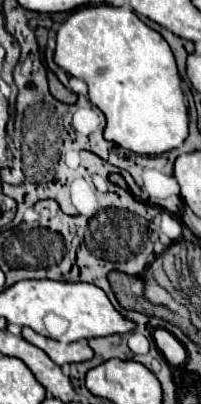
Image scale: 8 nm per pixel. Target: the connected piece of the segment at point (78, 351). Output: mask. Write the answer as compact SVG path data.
M22 328L22 338L28 340L30 344L42 348L58 366L72 364L72 362L84 362L84 360L90 360L94 356L92 348L88 344L84 344L84 342L62 344L60 340L50 340L46 336L38 336L30 328Z

